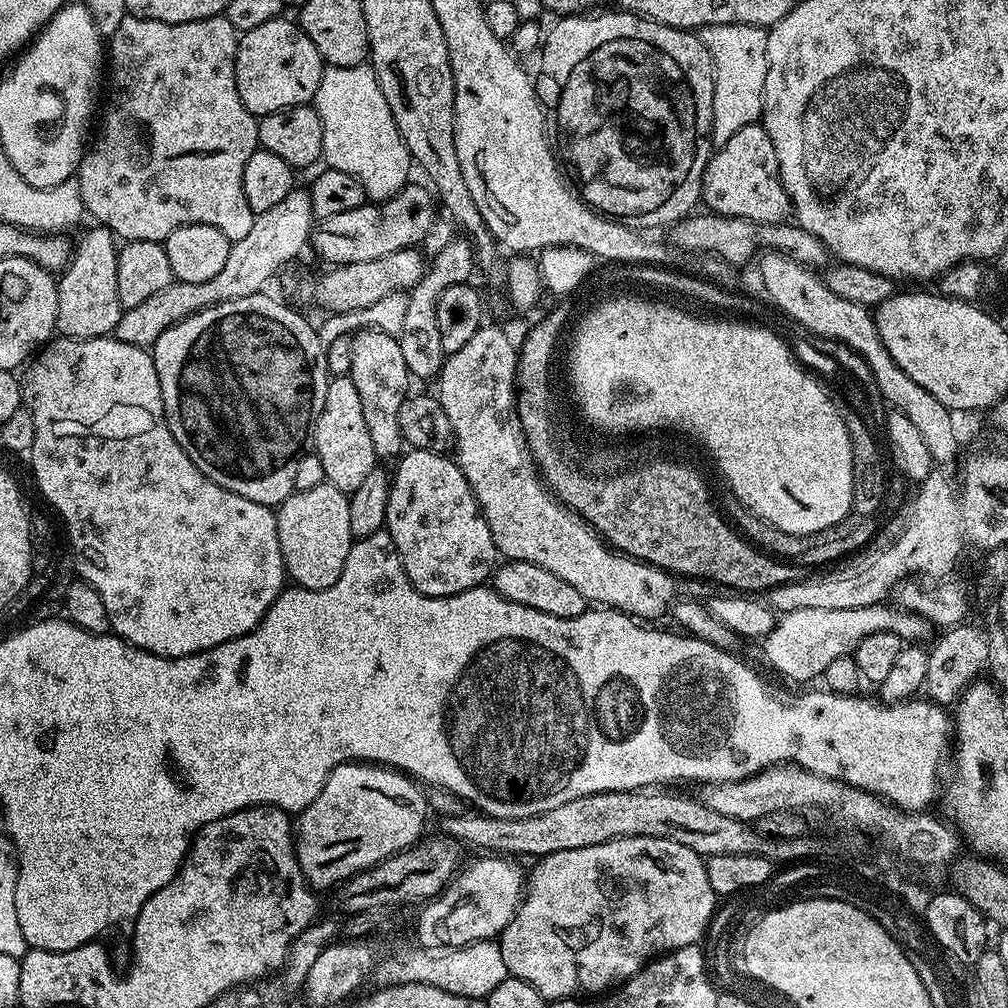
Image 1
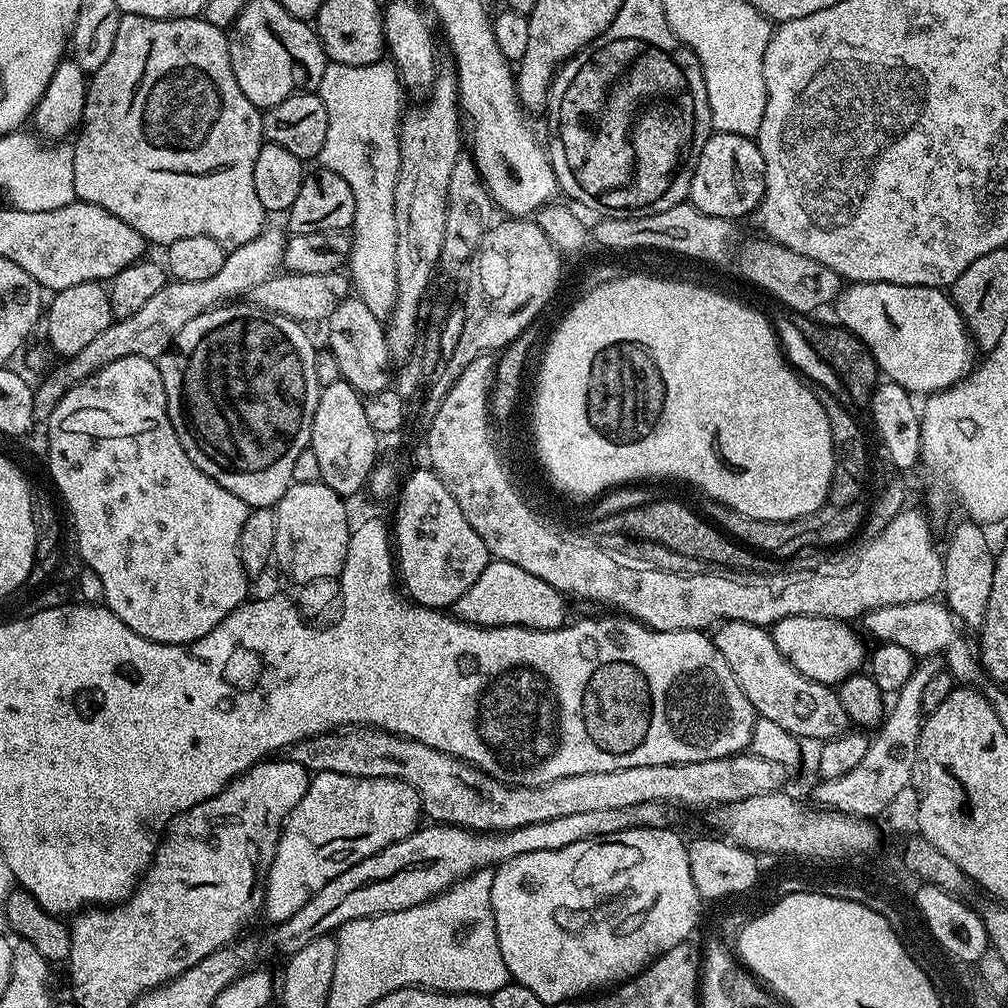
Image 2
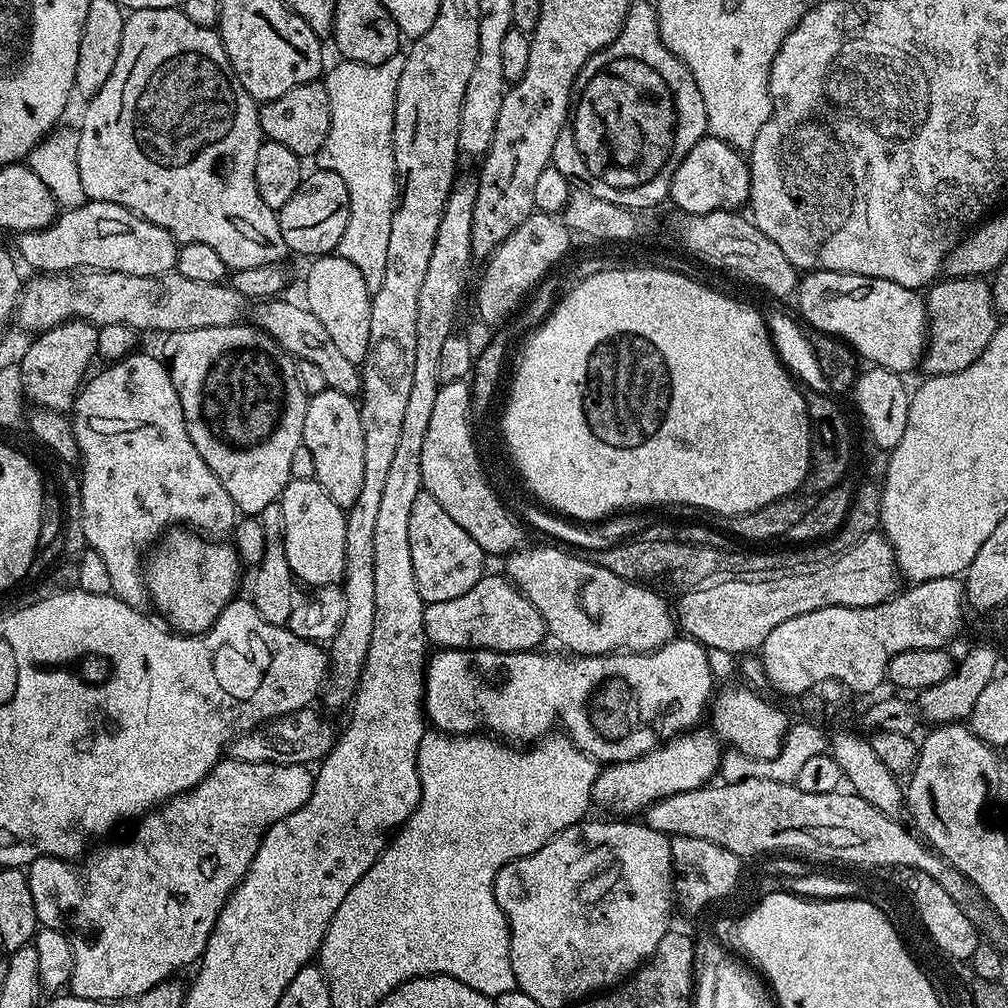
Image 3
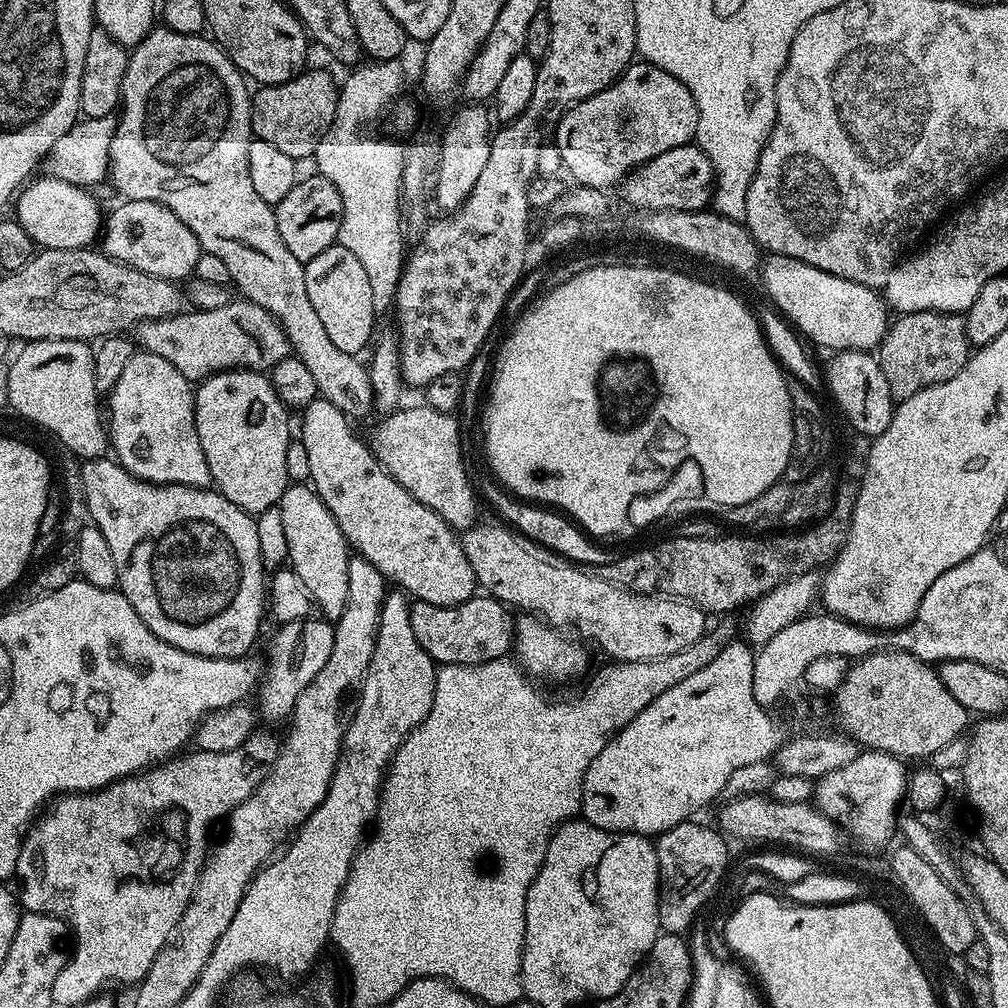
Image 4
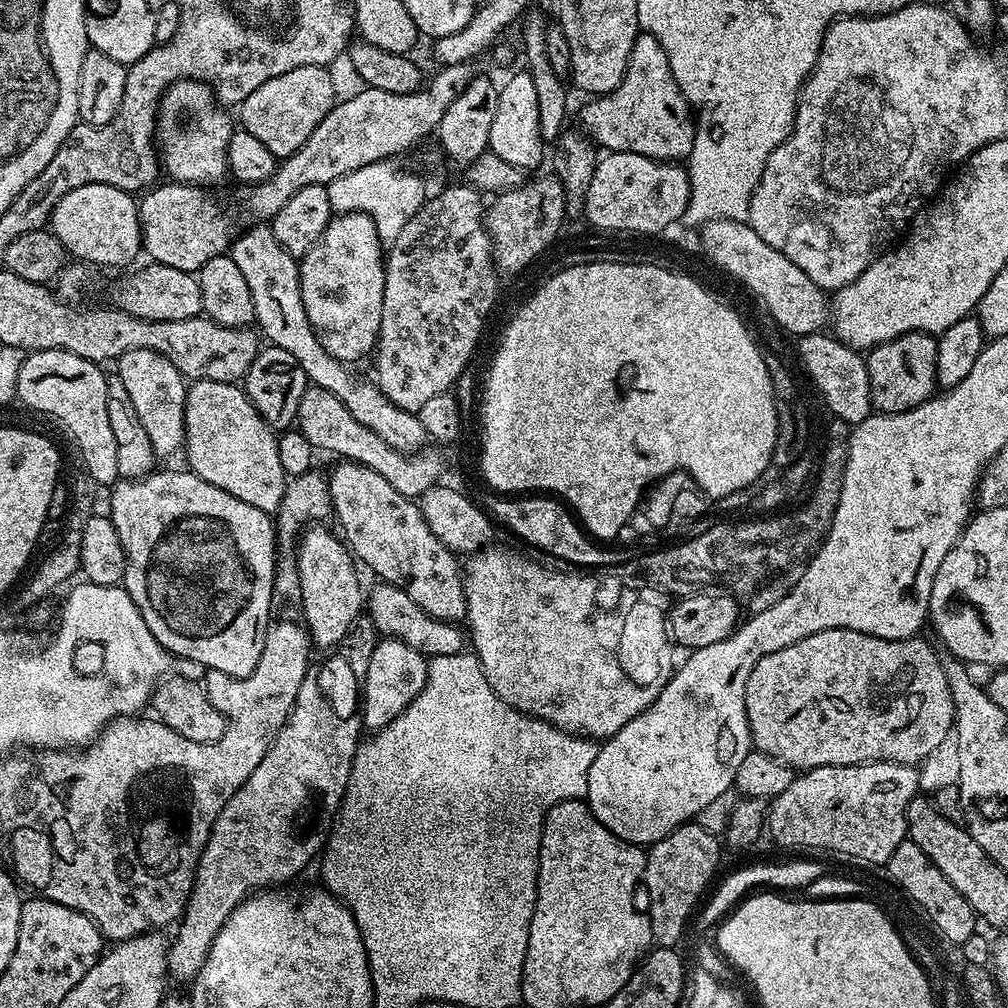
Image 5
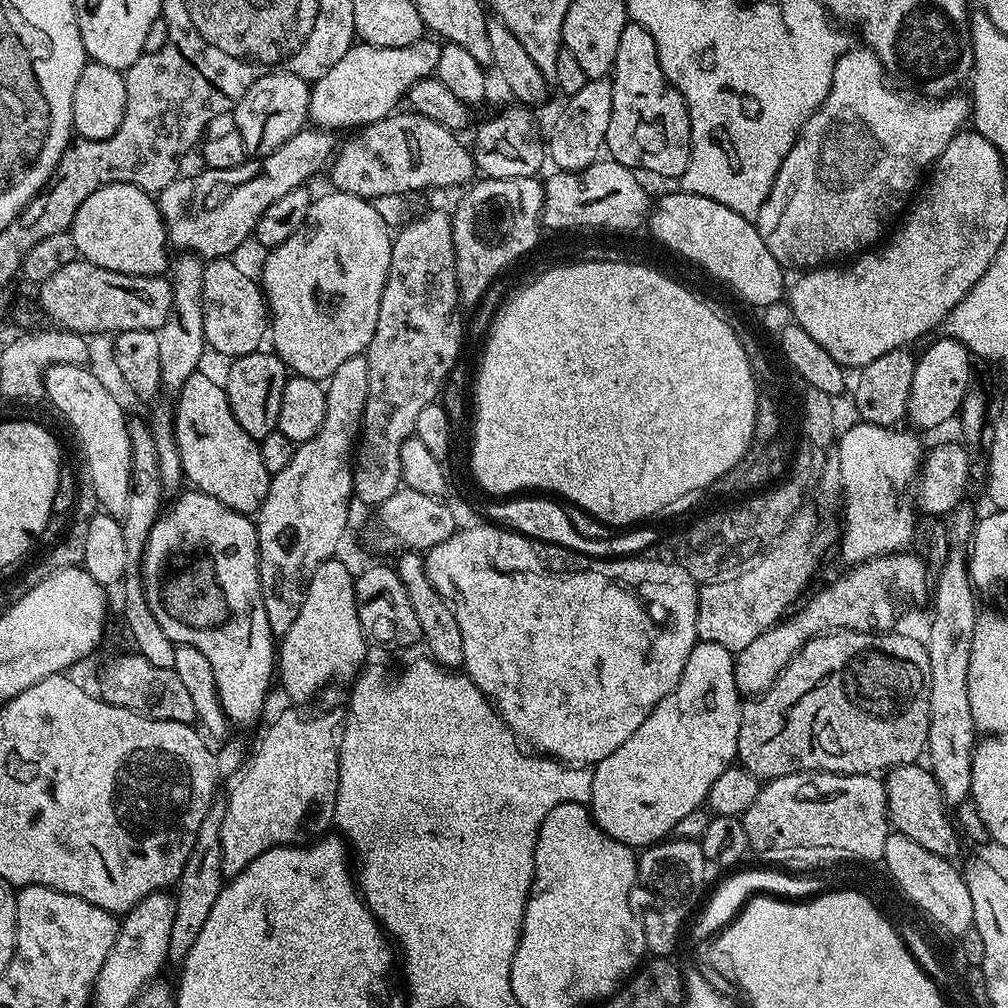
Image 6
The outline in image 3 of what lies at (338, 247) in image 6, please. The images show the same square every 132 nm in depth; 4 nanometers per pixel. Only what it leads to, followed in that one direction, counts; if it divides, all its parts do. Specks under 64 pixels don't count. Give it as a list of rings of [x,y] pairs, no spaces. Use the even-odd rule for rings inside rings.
[[[329,254],[315,257],[308,268],[308,281],[304,284],[306,307],[313,312],[319,322],[327,329],[331,340],[339,347],[350,362],[359,365],[366,358],[366,350],[370,346],[370,310],[372,309],[372,293],[366,286],[366,278],[362,278],[362,270],[354,266],[354,262],[346,262],[346,258]]]

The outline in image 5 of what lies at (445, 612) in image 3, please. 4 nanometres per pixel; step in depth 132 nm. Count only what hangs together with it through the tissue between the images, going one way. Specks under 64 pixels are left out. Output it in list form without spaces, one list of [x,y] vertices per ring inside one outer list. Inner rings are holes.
[[[376,582],[372,589],[367,589],[366,614],[381,637],[406,642],[426,658],[465,651],[466,636],[463,631],[455,632],[451,623],[426,614],[426,610],[422,610],[422,606],[418,606],[418,602],[414,602],[414,598],[410,598],[410,594],[406,594],[406,590],[397,584]]]

